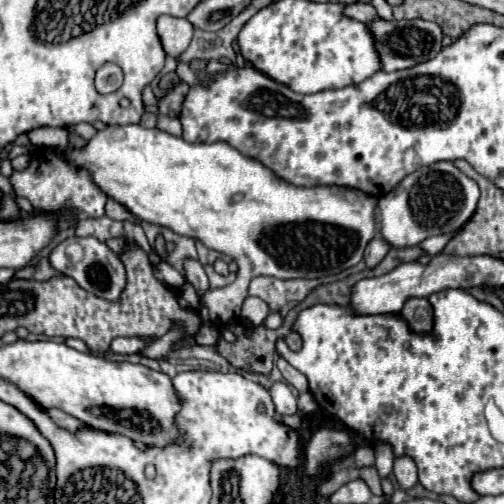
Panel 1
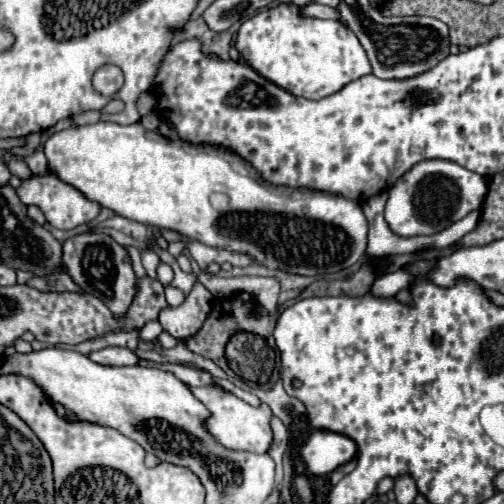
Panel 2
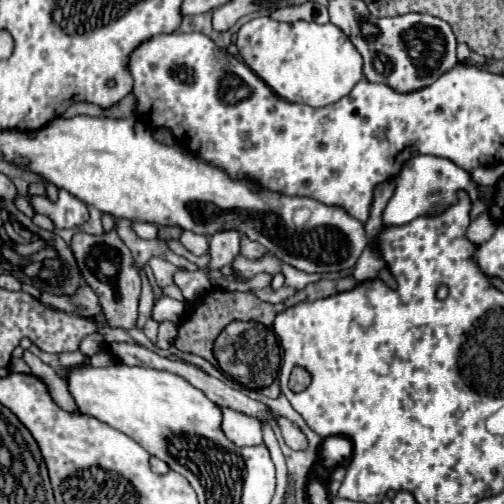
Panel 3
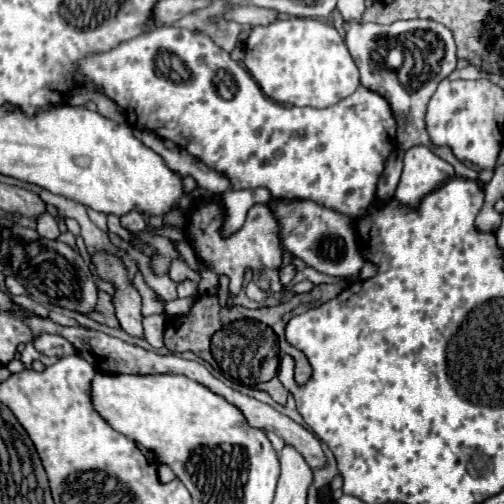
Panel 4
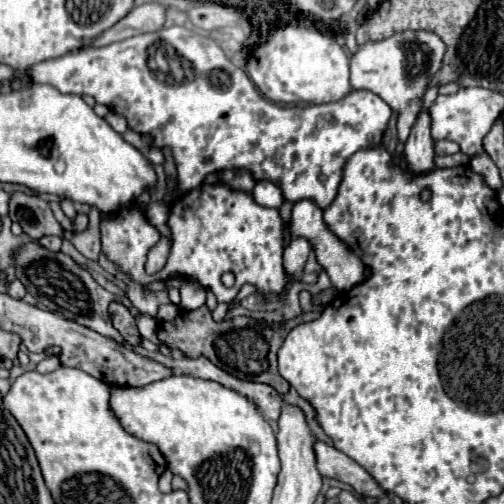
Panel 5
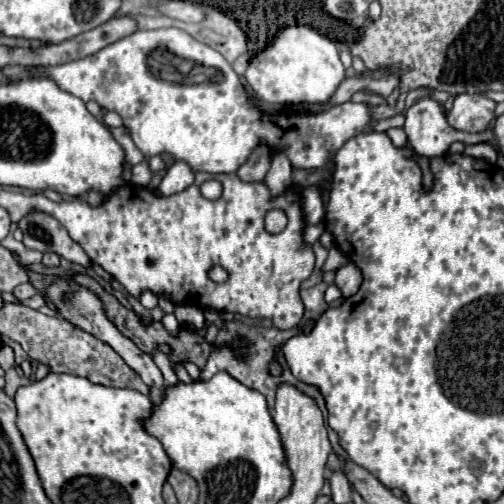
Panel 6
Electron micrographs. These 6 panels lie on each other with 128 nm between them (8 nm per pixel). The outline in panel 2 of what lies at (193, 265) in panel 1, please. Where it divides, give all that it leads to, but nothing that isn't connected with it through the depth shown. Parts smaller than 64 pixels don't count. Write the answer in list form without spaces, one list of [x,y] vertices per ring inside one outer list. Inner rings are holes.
[[[196,282],[182,306],[166,308],[164,312],[160,312],[160,324],[164,332],[184,342],[202,328],[204,320],[212,310],[212,304],[214,304],[214,296],[200,282]]]

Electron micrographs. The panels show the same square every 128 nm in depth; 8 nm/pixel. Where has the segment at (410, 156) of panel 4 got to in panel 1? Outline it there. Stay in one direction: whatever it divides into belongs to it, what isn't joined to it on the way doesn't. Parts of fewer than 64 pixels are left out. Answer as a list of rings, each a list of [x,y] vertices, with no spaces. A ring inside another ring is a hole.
[[[436,162],[432,166],[424,166],[416,172],[412,172],[412,176],[406,176],[392,192],[388,192],[386,196],[380,198],[380,202],[378,202],[380,236],[392,248],[410,248],[410,246],[418,246],[422,240],[426,240],[430,236],[452,234],[472,216],[472,212],[476,210],[478,198],[480,198],[478,184],[472,178],[468,178],[466,174],[462,174],[452,162]]]

